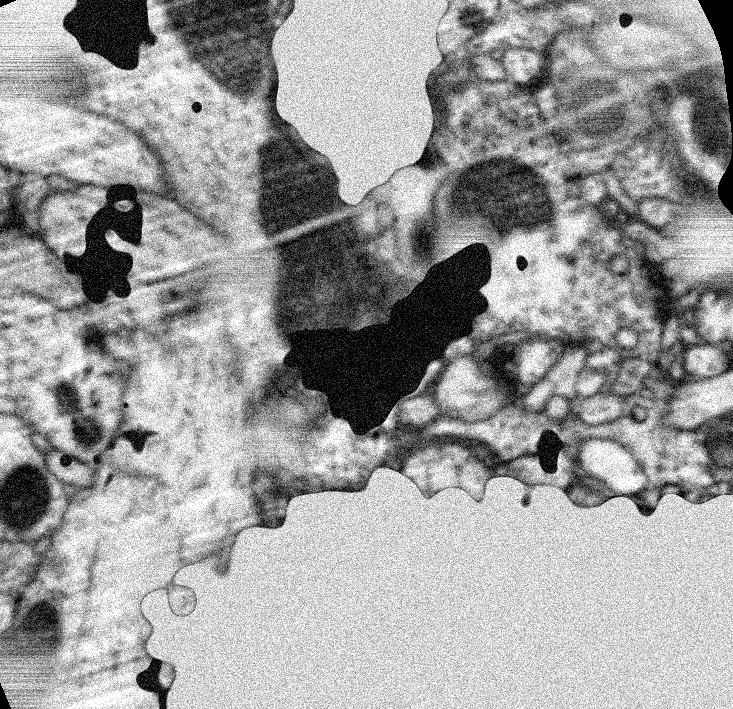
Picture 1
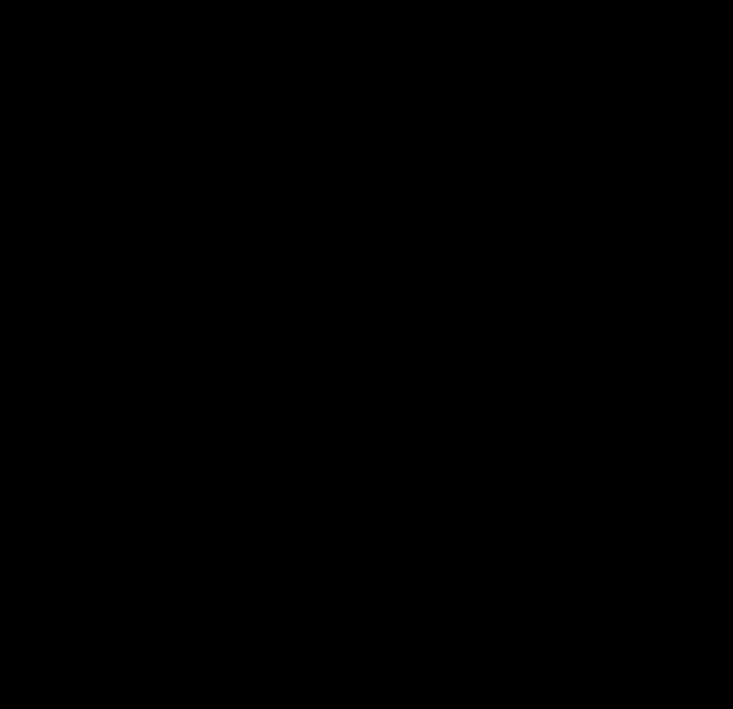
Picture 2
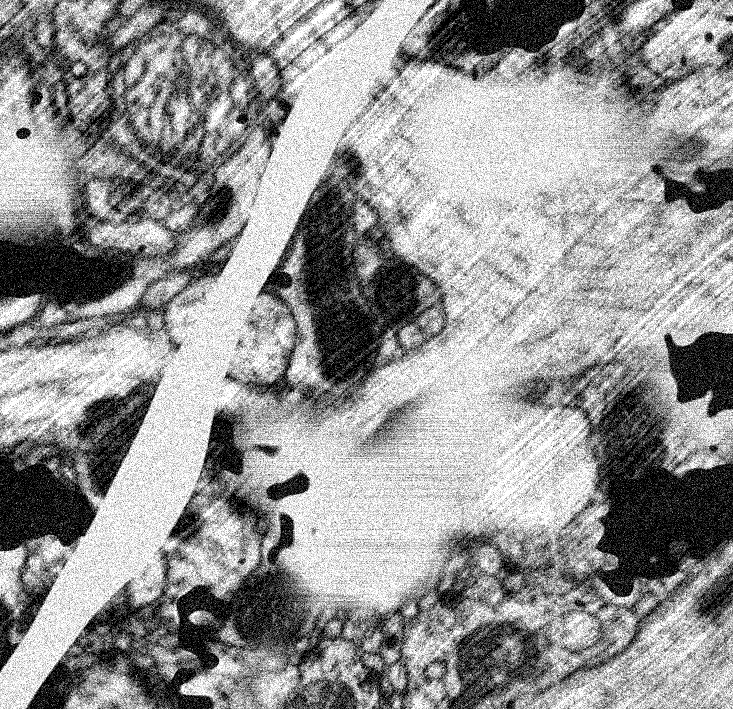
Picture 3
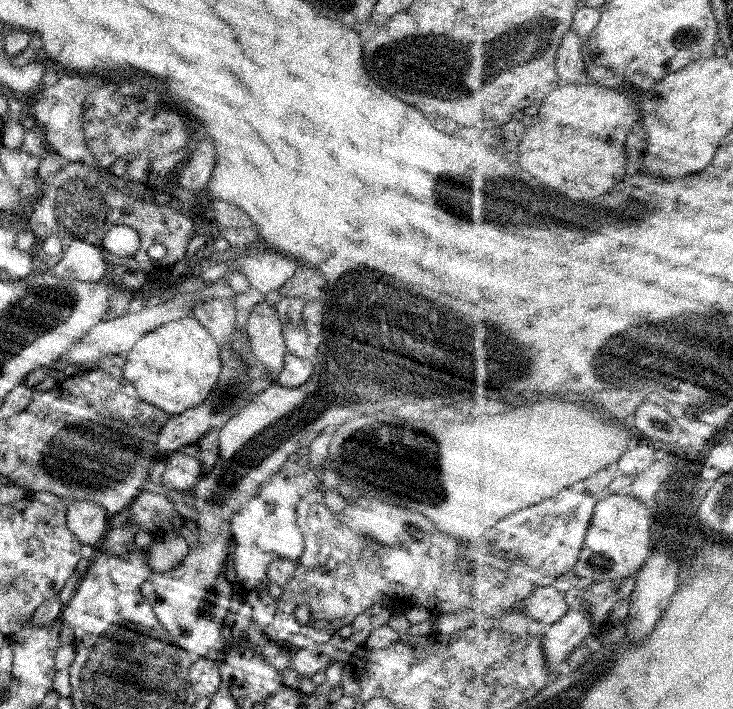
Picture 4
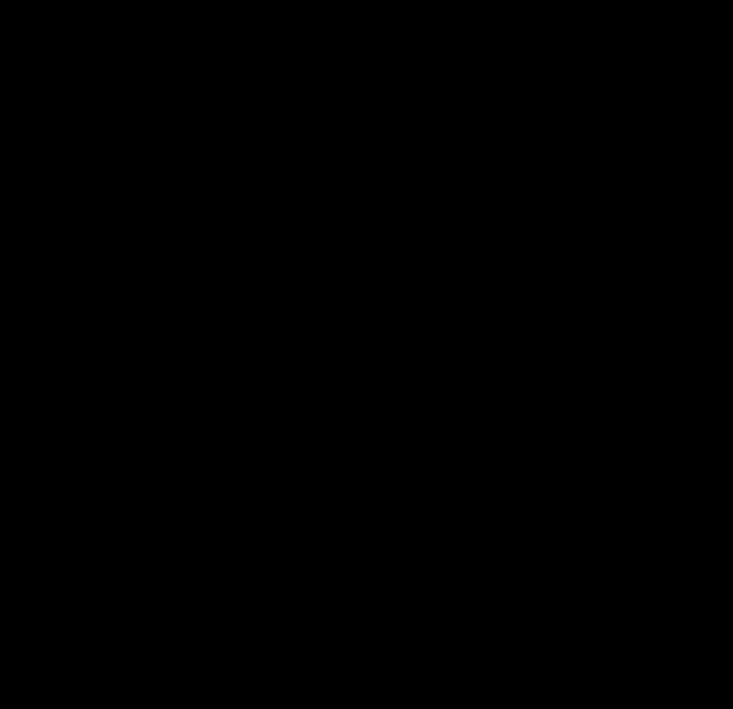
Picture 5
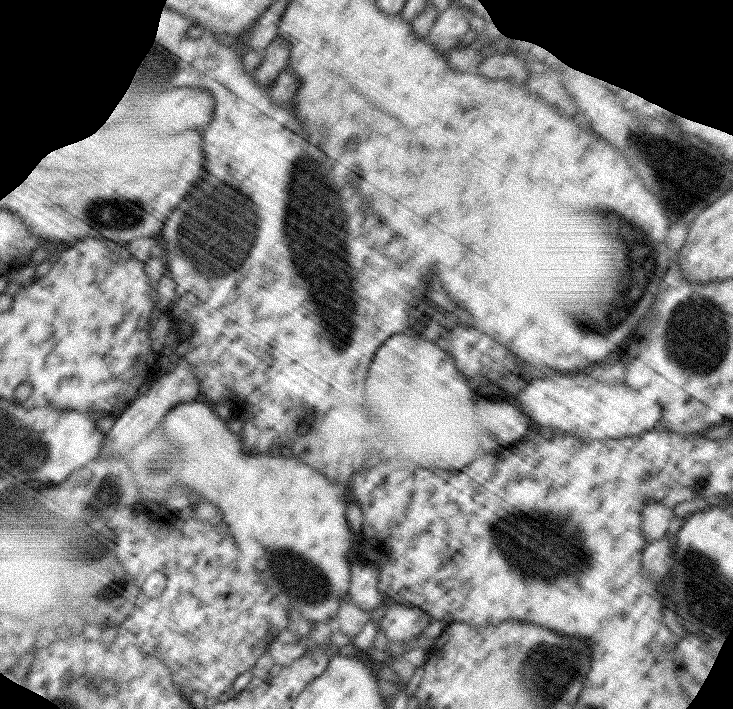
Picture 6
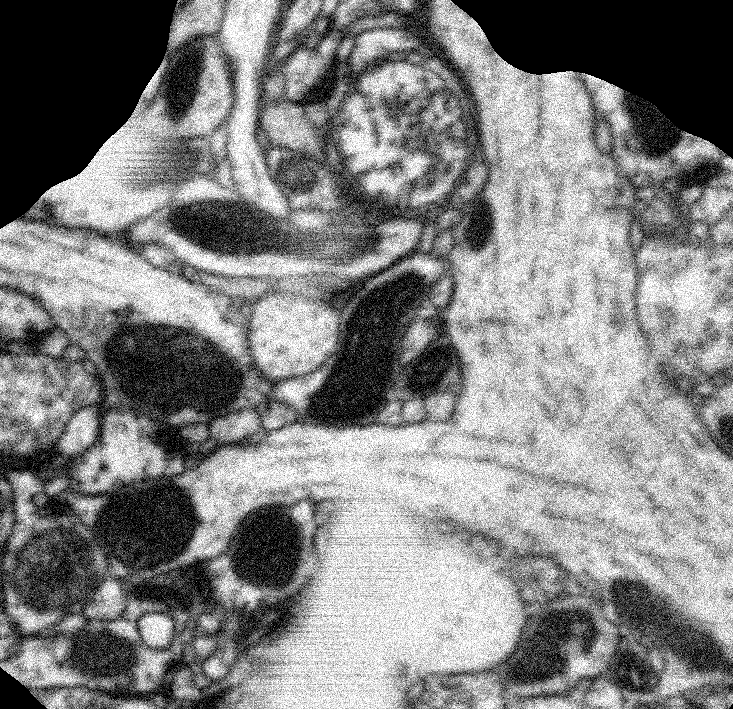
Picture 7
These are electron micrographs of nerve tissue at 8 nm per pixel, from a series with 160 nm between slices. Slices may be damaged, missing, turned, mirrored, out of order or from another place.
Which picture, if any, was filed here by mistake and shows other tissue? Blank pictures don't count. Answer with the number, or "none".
6

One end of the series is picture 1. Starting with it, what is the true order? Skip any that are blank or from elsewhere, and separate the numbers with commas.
1, 4, 7, 3

